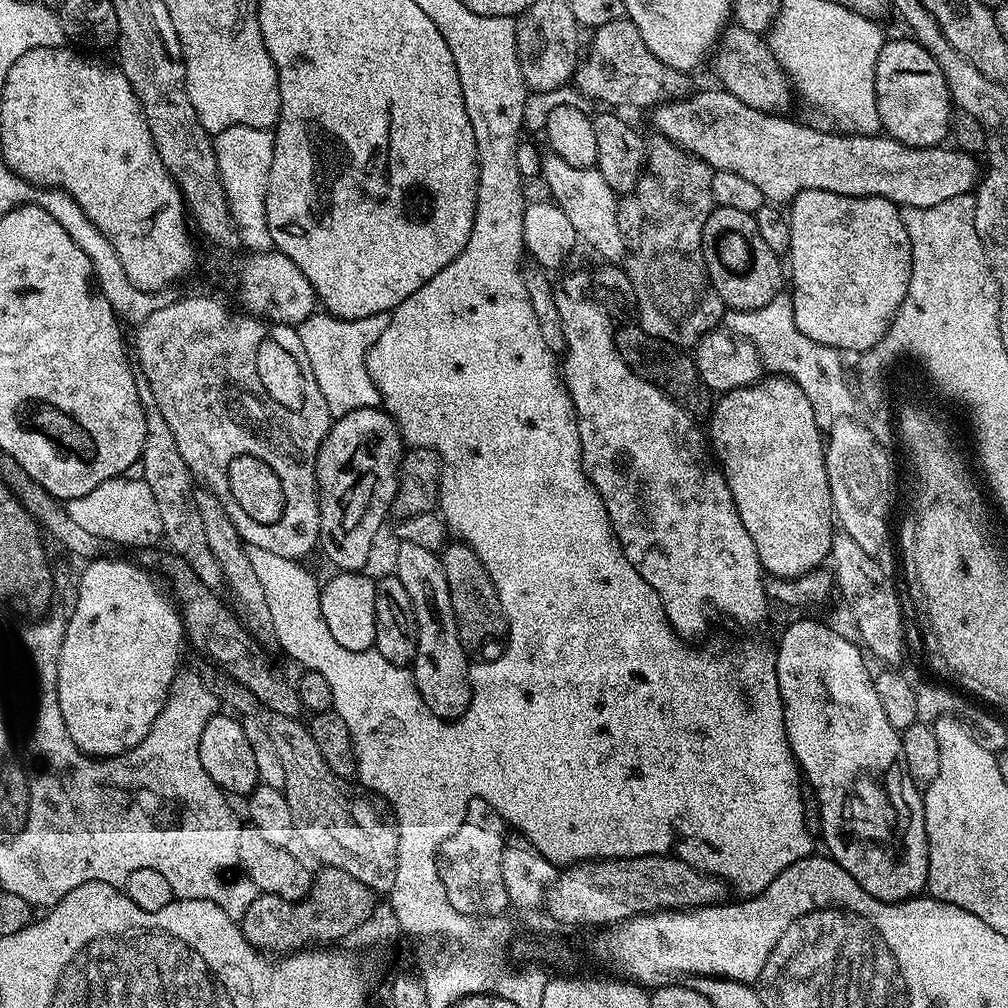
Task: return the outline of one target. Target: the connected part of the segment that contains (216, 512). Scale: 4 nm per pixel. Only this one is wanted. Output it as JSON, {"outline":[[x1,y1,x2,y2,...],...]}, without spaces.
{"outline":[[203,486,195,489,193,498,205,523,206,543,210,546,210,553,217,559,218,566,221,567,224,575,223,587,232,595,231,611,236,620,257,641,269,639,272,636,272,619,270,606,266,606,266,590,262,590,262,582,258,582,258,574,250,567,244,550,245,543,241,540,234,522,230,522,230,514,226,514,222,502,218,502,216,495]]}

